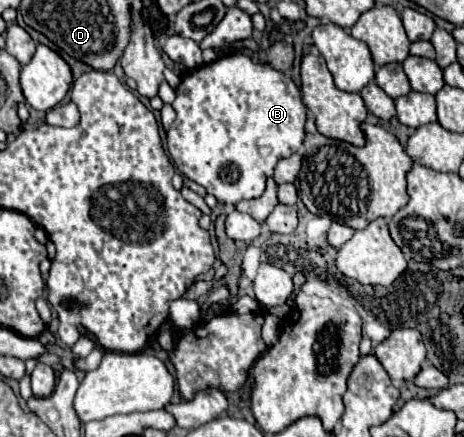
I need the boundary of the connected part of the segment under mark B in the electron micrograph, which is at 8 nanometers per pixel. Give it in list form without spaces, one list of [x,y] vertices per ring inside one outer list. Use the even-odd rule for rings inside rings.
[[[230,55],[218,59],[186,75],[176,89],[172,109],[176,111],[176,119],[166,137],[172,163],[184,177],[196,181],[206,189],[206,193],[228,205],[236,205],[238,201],[256,199],[262,195],[266,177],[272,177],[276,163],[300,149],[304,141],[304,121],[308,111],[302,103],[300,89],[290,77],[274,71],[266,63],[254,63],[246,55]]]

